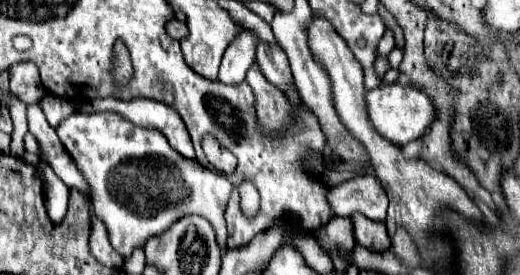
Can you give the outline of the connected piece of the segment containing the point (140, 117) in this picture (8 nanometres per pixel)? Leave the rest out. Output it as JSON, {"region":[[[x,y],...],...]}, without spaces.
{"region":[[[93,99],[87,105],[79,105],[85,113],[97,113],[97,111],[111,111],[125,119],[129,119],[135,125],[141,127],[153,127],[157,129],[167,143],[185,159],[195,159],[195,151],[189,139],[189,133],[185,131],[185,125],[181,119],[177,119],[177,113],[173,107],[165,107],[163,103],[153,103],[151,99],[133,99],[133,103],[119,103],[117,99]]]}

